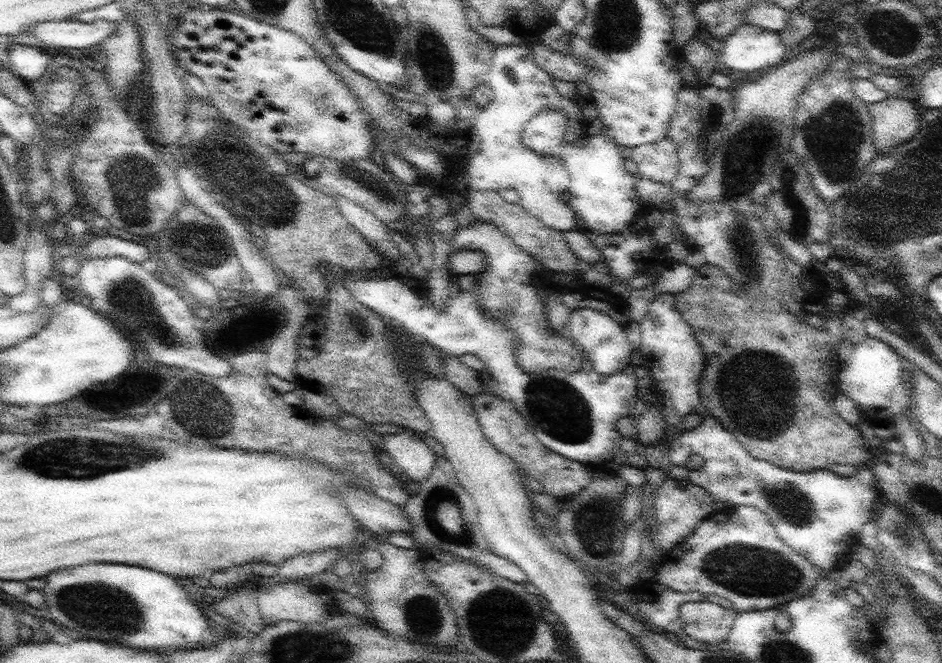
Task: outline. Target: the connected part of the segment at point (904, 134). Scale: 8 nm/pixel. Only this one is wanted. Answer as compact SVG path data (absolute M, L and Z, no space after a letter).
M896 95L869 106L873 121L873 142L877 155L910 142L921 126L921 108L914 98L911 101Z

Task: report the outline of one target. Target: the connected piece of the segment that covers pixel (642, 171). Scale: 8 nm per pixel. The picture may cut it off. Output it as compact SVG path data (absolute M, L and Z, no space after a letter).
M670 138L654 142L650 145L641 145L632 149L630 165L637 177L650 178L662 184L674 182L680 168L680 159L677 153L676 143Z

